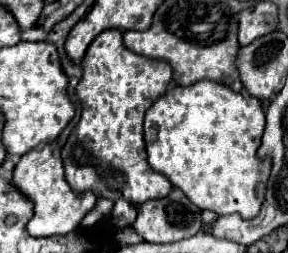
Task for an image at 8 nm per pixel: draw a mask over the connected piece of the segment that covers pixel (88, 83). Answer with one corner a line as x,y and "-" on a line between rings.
107,29
95,37
83,57
83,79
77,85
77,97
83,101
83,115
79,125
73,129
69,141
63,147
63,165
65,177
73,191
93,191
97,197
105,197
111,201
125,199
141,205
149,199
159,199
171,193
173,185
163,177
163,173
155,173
147,165
147,151
143,141
143,115
149,105
159,99
173,81
173,69
161,61
151,59
133,51
127,51
123,45
123,35
119,29

